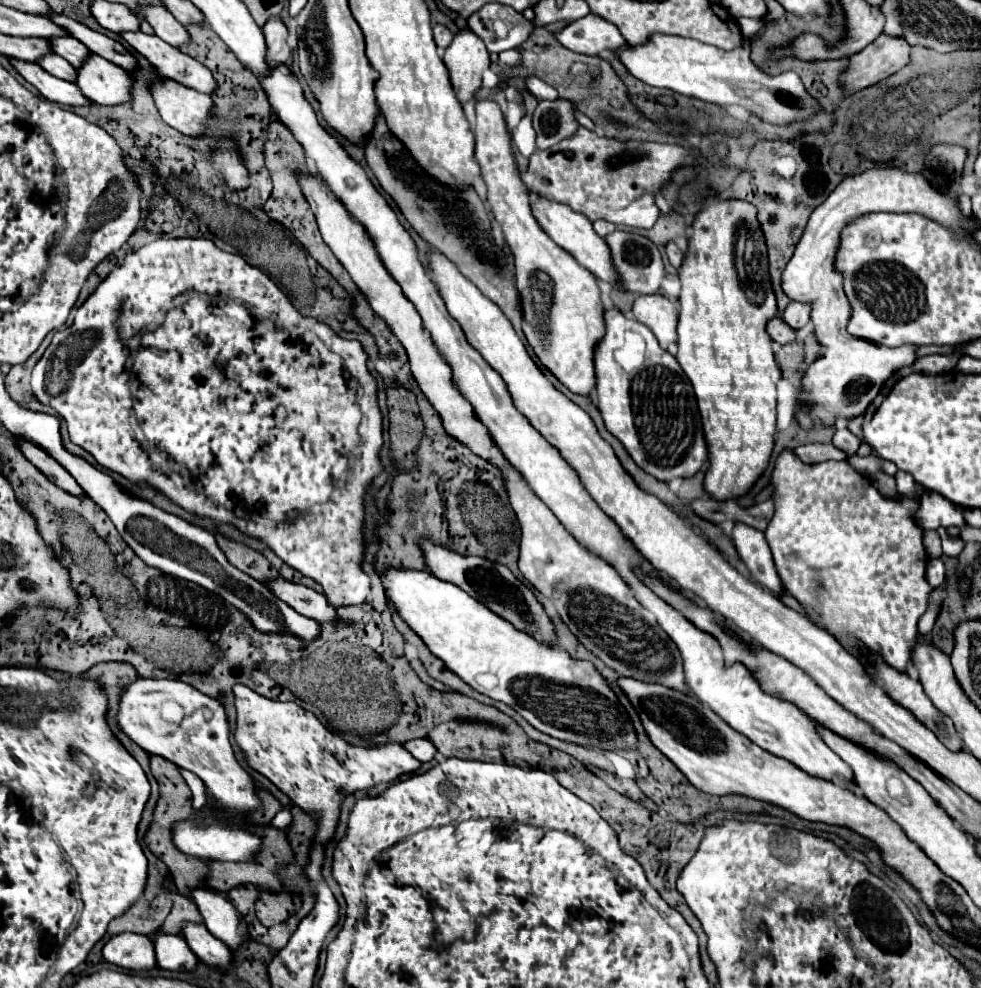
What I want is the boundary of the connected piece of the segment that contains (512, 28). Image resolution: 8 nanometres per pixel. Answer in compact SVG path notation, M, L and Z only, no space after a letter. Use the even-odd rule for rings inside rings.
M487 4L467 20L469 28L485 40L491 54L517 48L535 30L533 20L511 10L505 4Z

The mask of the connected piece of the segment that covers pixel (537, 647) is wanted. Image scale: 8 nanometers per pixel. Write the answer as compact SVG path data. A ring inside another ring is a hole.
M391 568L383 586L389 602L397 608L397 612L413 628L413 632L417 632L421 640L427 644L427 648L437 658L441 658L445 666L451 672L455 672L463 682L467 682L473 690L493 700L505 702L515 712L519 712L533 728L557 740L603 750L635 748L637 734L625 730L625 722L631 726L629 714L621 706L619 698L615 696L603 674L591 662L577 660L557 646L543 644L543 640L535 640L531 634L519 632L509 620L503 620L455 584L443 582L437 576L431 576L429 572Z

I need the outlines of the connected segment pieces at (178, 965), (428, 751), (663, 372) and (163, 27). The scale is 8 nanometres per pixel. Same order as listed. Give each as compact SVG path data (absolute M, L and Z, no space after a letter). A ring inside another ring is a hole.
M157 934L153 936L157 964L165 970L195 970L195 964L199 964L197 956L187 948L187 942L181 936L171 934Z
M415 738L415 740L409 740L409 742L405 742L405 748L419 760L419 762L429 762L429 760L433 760L435 758L435 746L429 742L429 740L425 740L425 738Z
M609 308L605 310L605 336L595 344L593 362L597 378L597 408L603 414L607 430L621 440L635 464L665 482L677 476L693 476L707 460L709 450L693 386L677 358L659 346L647 326L637 320L627 320L617 308ZM625 332L637 332L647 342L645 362L633 372L625 372L613 356L613 350L621 346Z
M137 6L137 8L133 8L133 10L135 10L135 14L137 14L139 18L147 20L147 22L153 26L155 34L157 34L161 40L169 42L171 46L177 46L177 48L179 48L179 46L183 46L187 40L191 40L191 38L187 36L185 26L179 24L179 22L171 16L171 12L167 12L165 6Z

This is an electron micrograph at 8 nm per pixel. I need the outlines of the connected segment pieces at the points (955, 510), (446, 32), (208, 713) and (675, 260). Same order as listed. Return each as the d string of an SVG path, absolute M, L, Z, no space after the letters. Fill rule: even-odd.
M923 492L921 496L921 508L915 514L919 526L923 530L937 530L947 526L965 526L961 508L957 504L951 504L947 498L939 496L937 492Z
M435 24L435 26L433 26L433 36L435 36L435 44L437 44L441 50L445 50L445 48L451 44L451 40L453 40L451 30L449 30L447 26L443 26L443 24Z
M139 678L121 696L117 722L119 728L143 750L163 756L179 768L193 772L205 784L209 800L207 808L195 812L189 820L171 824L171 842L175 848L205 862L255 862L263 850L263 836L249 828L253 826L251 814L263 808L263 800L257 796L255 780L233 754L223 704L177 678ZM167 700L183 700L185 718L181 722L169 722L161 716L163 702Z
M671 242L671 244L667 244L667 246L665 246L665 254L667 254L667 258L669 258L671 266L679 268L679 264L681 264L681 258L683 258L683 252L679 250L679 246L677 246L675 242Z

